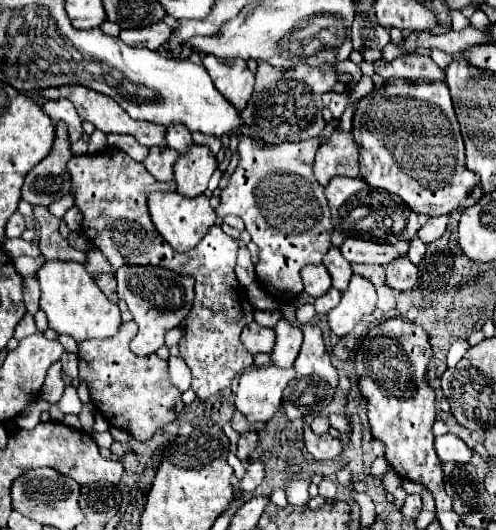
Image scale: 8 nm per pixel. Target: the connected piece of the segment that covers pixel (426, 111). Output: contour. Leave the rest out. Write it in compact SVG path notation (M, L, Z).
M402 81L402 83L408 93L398 97L386 97L386 95L366 97L364 101L368 101L368 105L358 105L354 111L352 135L360 149L360 177L372 187L398 195L414 213L422 213L428 217L448 215L460 207L460 201L468 197L472 187L480 181L480 177L468 171L464 165L464 143L454 115L450 89L444 81L434 83Z

